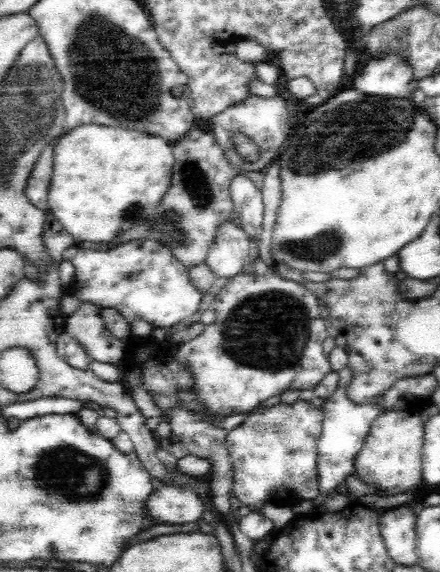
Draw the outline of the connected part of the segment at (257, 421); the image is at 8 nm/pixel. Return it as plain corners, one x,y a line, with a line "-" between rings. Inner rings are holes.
298,399
292,404
279,403
271,408
253,412
233,430
228,431
226,447
230,456
233,476
232,494
247,505
251,512
269,501
283,501
295,505
297,501
315,499
319,493
319,476
316,475
317,443
322,433
323,412
308,401

